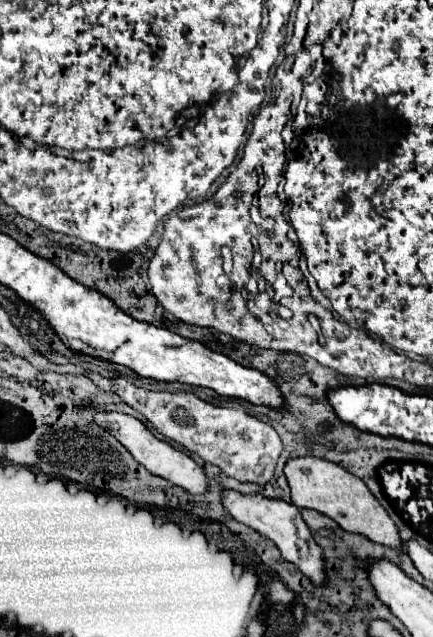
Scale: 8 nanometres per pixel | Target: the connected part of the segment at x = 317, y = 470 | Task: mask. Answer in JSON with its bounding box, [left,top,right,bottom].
[284,456,400,548]

